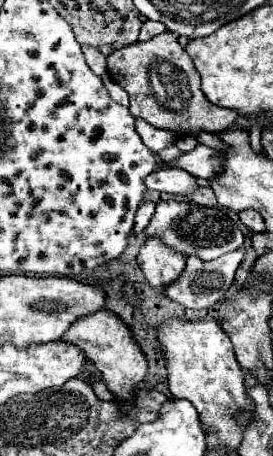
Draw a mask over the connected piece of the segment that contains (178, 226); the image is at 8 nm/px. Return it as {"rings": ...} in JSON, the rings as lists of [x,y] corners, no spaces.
{"rings":[[[178,200],[158,202],[156,212],[144,230],[144,236],[146,238],[158,238],[168,248],[178,250],[180,254],[186,254],[186,256],[198,256],[202,260],[214,260],[226,252],[238,250],[244,244],[242,230],[222,210],[198,206],[194,202],[190,202],[190,204],[178,202]]]}

